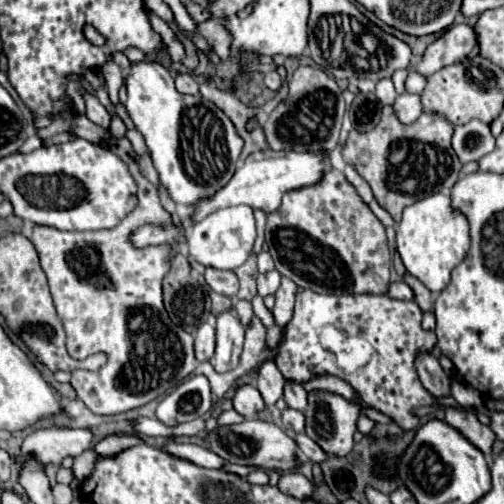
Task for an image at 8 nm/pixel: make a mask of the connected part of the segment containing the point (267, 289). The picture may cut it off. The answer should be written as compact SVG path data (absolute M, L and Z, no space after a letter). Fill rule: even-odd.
M268 271L258 275L258 295L274 295L276 289L280 287L280 273L278 271Z

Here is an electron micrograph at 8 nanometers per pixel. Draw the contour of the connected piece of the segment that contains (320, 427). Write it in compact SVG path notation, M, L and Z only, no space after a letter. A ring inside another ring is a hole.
M310 391L308 393L308 407L306 415L306 435L312 437L328 455L348 455L354 447L354 433L356 421L360 417L360 405L346 401L344 397L330 393L330 391Z

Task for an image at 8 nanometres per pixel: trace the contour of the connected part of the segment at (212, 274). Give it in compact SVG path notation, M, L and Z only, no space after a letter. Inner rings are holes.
M208 267L204 273L204 279L220 295L234 297L238 293L238 277L234 275L234 271L220 271L220 269Z

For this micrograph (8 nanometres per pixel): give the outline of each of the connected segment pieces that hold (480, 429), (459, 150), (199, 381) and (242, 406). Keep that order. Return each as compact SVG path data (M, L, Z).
M446 407L446 423L456 427L470 443L474 443L484 455L490 455L492 443L496 439L494 431L488 425L482 425L474 413L466 413L454 407Z
M480 119L456 125L452 135L452 149L462 163L478 161L494 149L494 137L490 133L490 127L486 123L480 123Z
M194 375L164 397L156 409L158 421L168 427L202 417L212 407L210 383L204 375Z
M244 385L244 387L238 387L236 395L234 395L234 409L246 417L246 419L254 419L256 413L264 411L264 401L258 393L258 389L254 385Z

